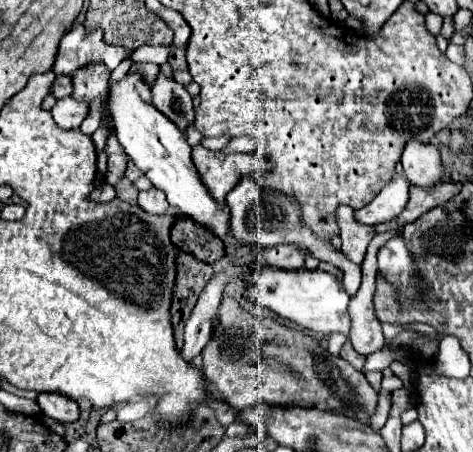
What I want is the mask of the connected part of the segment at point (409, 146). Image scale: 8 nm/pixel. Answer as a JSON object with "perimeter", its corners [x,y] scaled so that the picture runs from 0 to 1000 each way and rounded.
{"perimeter":[[[863,310],[854,319],[846,358],[854,367],[854,389],[867,398],[867,407],[901,416],[930,403],[934,358],[930,336],[913,314]]]}

